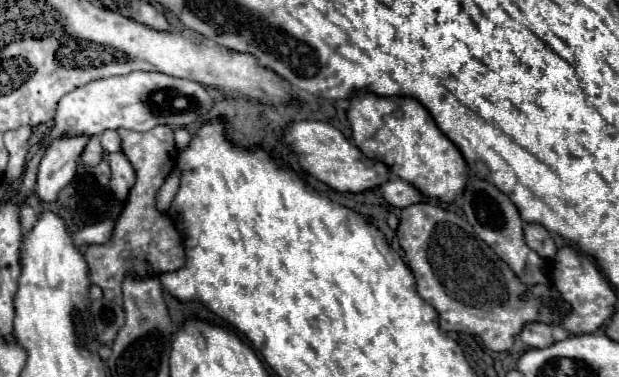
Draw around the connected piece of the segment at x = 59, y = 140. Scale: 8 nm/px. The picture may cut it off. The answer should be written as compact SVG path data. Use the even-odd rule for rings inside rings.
M64 135L48 139L38 167L36 191L44 201L56 201L58 193L74 179L88 135Z

